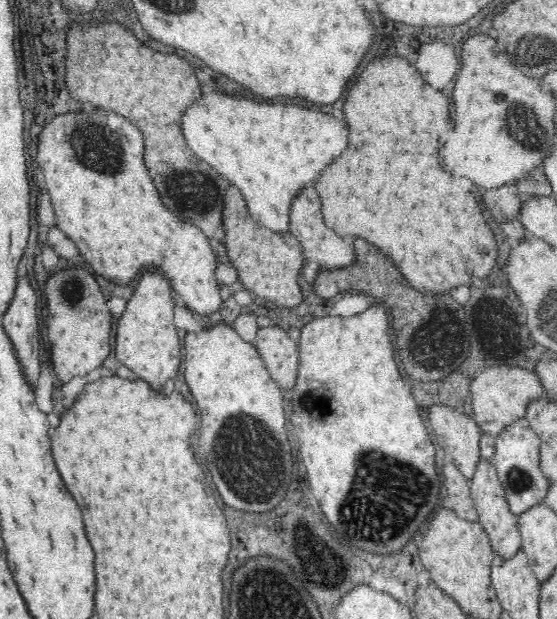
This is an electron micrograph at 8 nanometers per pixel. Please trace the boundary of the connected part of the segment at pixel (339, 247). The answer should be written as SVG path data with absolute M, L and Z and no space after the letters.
M313 187L303 189L301 193L297 193L295 199L291 201L291 211L289 211L289 229L290 232L301 242L303 256L306 261L313 260L320 267L327 270L343 269L355 263L355 251L347 241L343 241L341 237L337 237L329 227L325 227L323 223L323 215L321 215L321 201L319 195Z

